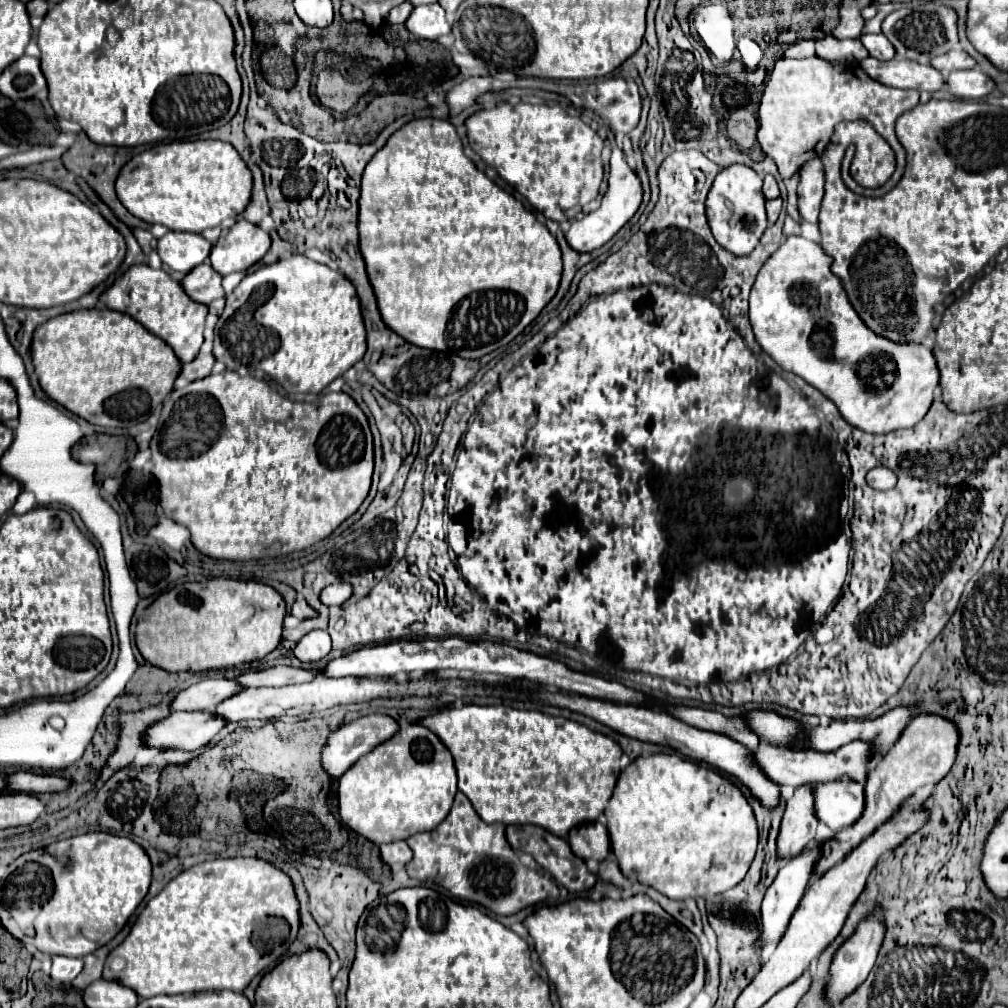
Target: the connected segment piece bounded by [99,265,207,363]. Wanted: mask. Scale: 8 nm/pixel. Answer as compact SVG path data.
M133 265L119 279L115 279L111 287L107 287L99 295L99 301L107 309L131 315L147 331L163 339L175 351L181 363L193 361L193 357L199 353L203 345L203 327L205 327L207 307L189 299L183 293L181 283L171 279L171 275L165 269L151 269L149 265Z

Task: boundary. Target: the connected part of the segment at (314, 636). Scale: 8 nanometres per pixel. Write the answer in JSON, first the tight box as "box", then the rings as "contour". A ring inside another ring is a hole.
{"box":[295,631,331,663],"contour":[[[309,631],[301,637],[301,641],[295,647],[295,657],[301,663],[317,663],[325,659],[331,651],[331,637],[327,631]]]}

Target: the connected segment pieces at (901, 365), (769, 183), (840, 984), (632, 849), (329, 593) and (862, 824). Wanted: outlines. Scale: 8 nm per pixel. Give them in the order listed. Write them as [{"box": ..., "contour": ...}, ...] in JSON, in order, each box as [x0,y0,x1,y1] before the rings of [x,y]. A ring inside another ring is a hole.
[{"box":[749,235,939,435],"contour":[[[791,235],[791,237],[785,239],[785,243],[765,261],[765,265],[761,267],[761,271],[757,275],[757,281],[755,281],[753,289],[751,289],[751,297],[749,297],[749,321],[751,321],[753,333],[755,333],[755,341],[759,343],[759,347],[783,371],[791,371],[791,373],[799,375],[809,385],[813,385],[815,389],[819,389],[827,399],[831,399],[837,405],[841,417],[849,425],[853,425],[853,427],[857,427],[857,429],[861,429],[865,433],[871,433],[871,435],[891,433],[891,431],[897,431],[897,429],[909,429],[909,427],[913,427],[915,423],[919,423],[925,417],[925,413],[929,411],[929,407],[933,403],[933,391],[939,385],[939,371],[937,371],[935,357],[933,357],[933,353],[925,345],[913,345],[913,343],[909,343],[909,345],[897,345],[893,341],[885,341],[885,337],[873,335],[873,331],[859,319],[859,315],[851,307],[851,303],[849,303],[849,299],[847,299],[847,295],[845,295],[845,291],[841,287],[841,281],[831,273],[831,261],[833,259],[821,249],[819,243],[813,243],[813,241],[803,239],[803,237],[797,237],[797,235]]]},{"box":[763,175,780,200],"contour":[[[765,175],[763,179],[763,195],[767,200],[780,196],[780,190],[777,181],[773,179],[773,175]]]},{"box":[829,917,885,997],"contour":[[[869,917],[869,921],[861,921],[857,933],[853,933],[849,941],[845,941],[831,963],[829,997],[851,993],[865,981],[875,965],[883,935],[885,925],[881,925],[881,917]]]},{"box":[605,753,759,899],"contour":[[[657,753],[651,757],[637,757],[621,771],[605,811],[611,851],[621,863],[623,875],[629,879],[637,875],[639,883],[657,889],[669,899],[693,899],[709,893],[723,893],[745,877],[755,857],[759,837],[757,821],[741,789],[719,771],[679,755]]]},{"box":[319,583,353,607],"contour":[[[333,583],[333,585],[329,585],[329,587],[325,587],[321,591],[319,599],[327,607],[331,607],[331,605],[343,605],[351,597],[351,593],[353,591],[349,589],[349,585],[345,585],[345,583]]]},{"box":[817,713,959,873],"contour":[[[921,713],[917,715],[907,727],[905,733],[901,733],[899,741],[893,745],[893,749],[881,757],[881,761],[869,771],[869,781],[865,785],[865,813],[863,817],[849,829],[833,835],[833,841],[825,845],[825,861],[817,865],[819,873],[825,873],[825,869],[831,869],[849,853],[849,849],[857,847],[877,825],[885,823],[897,805],[903,805],[905,799],[913,797],[923,789],[927,783],[937,783],[941,781],[949,769],[955,763],[957,757],[957,745],[959,745],[959,729],[955,721],[949,721],[943,715],[937,713]]]}]

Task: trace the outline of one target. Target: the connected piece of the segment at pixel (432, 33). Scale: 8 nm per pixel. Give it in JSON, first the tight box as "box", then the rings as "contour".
{"box":[405,3,451,39],"contour":[[[437,3],[415,7],[407,17],[405,27],[421,39],[435,39],[451,33],[451,25],[445,21],[445,11]]]}

